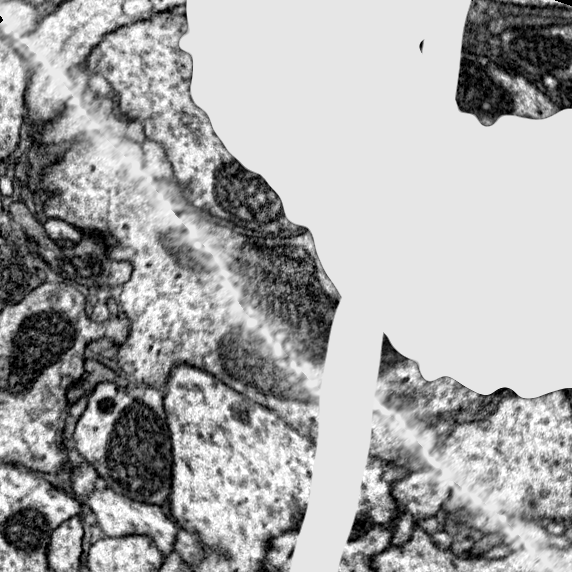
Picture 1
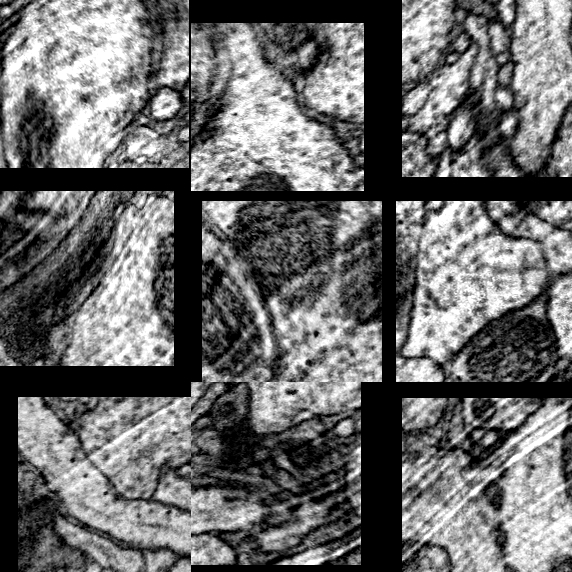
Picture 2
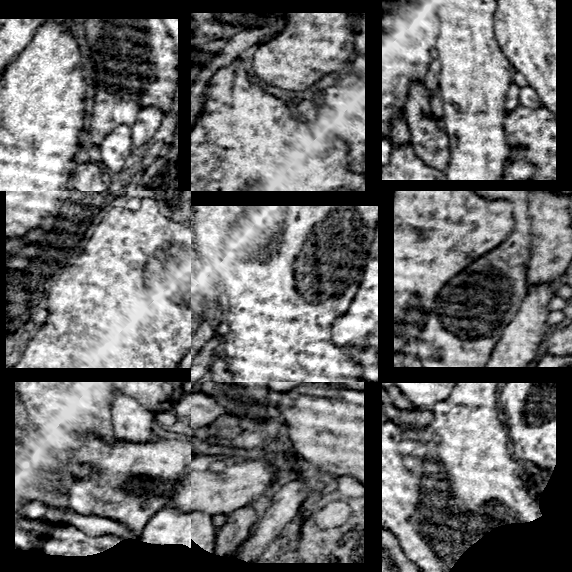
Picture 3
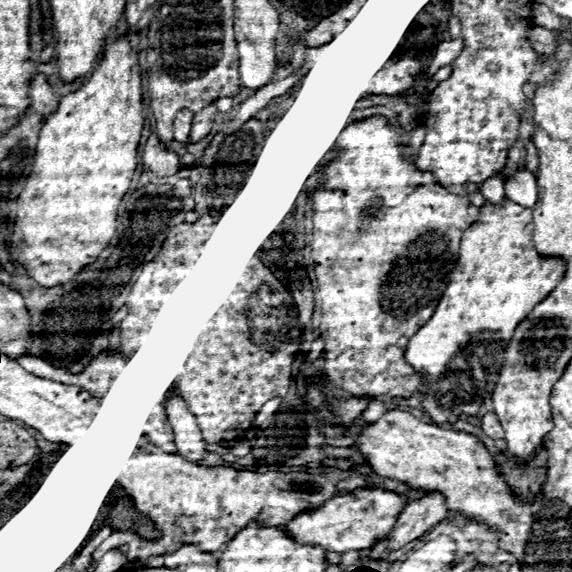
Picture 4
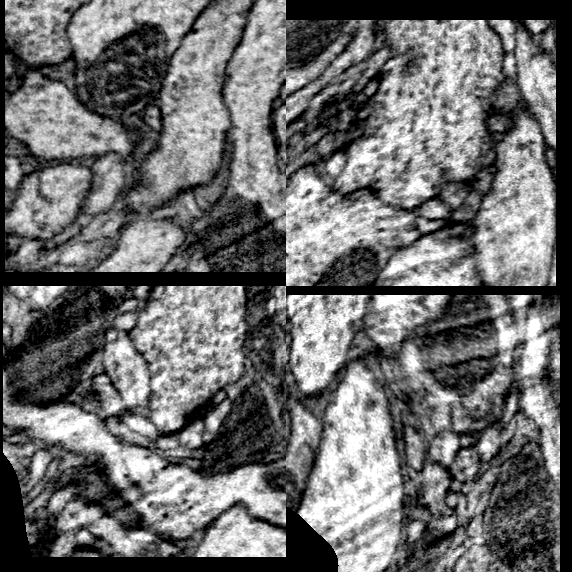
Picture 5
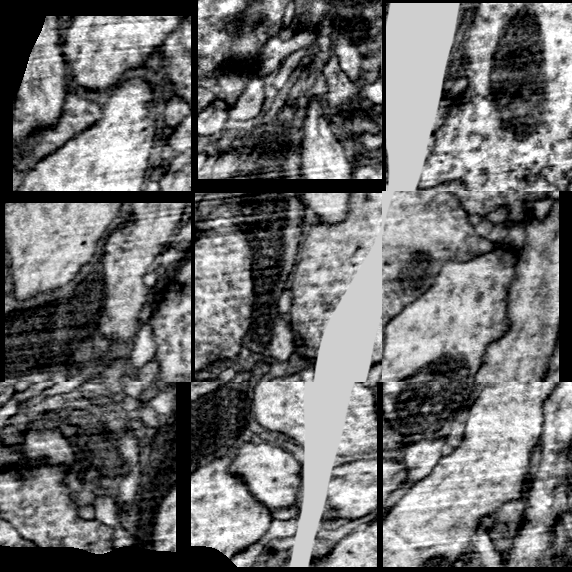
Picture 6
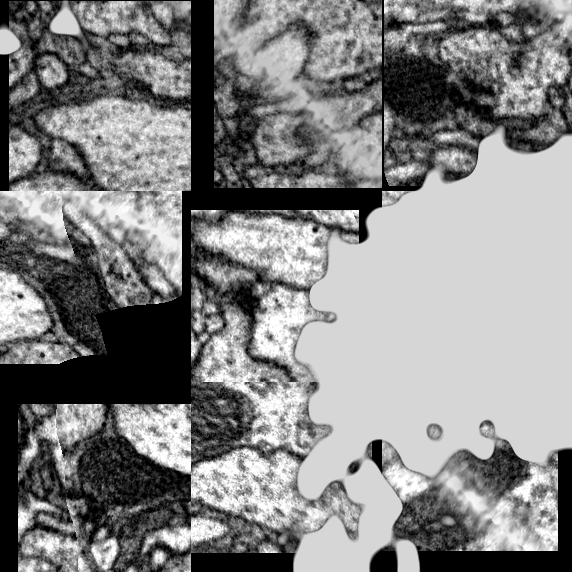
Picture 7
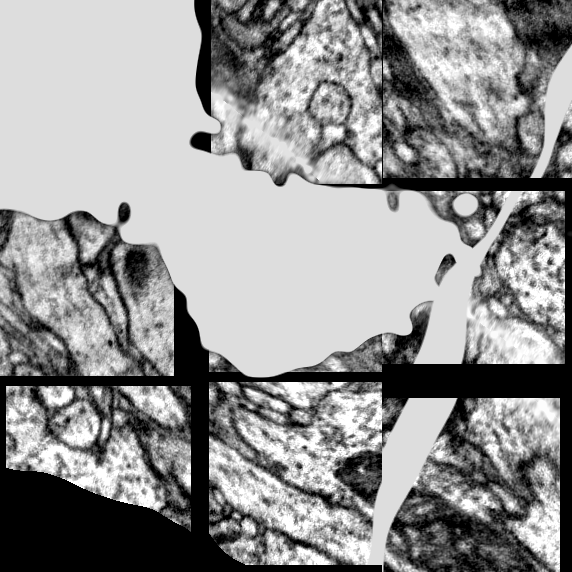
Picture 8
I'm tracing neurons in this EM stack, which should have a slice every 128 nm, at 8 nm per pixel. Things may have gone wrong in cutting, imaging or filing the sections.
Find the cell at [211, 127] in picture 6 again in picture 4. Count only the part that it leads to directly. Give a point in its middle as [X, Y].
[203, 122]

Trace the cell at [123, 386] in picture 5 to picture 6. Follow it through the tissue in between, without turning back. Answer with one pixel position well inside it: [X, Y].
[129, 253]

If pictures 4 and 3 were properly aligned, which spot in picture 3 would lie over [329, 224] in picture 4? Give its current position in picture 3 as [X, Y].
[231, 223]

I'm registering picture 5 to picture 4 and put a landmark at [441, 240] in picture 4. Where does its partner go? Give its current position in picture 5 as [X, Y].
[368, 246]

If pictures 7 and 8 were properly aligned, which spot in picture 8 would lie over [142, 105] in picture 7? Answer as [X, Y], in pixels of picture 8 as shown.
[453, 103]

